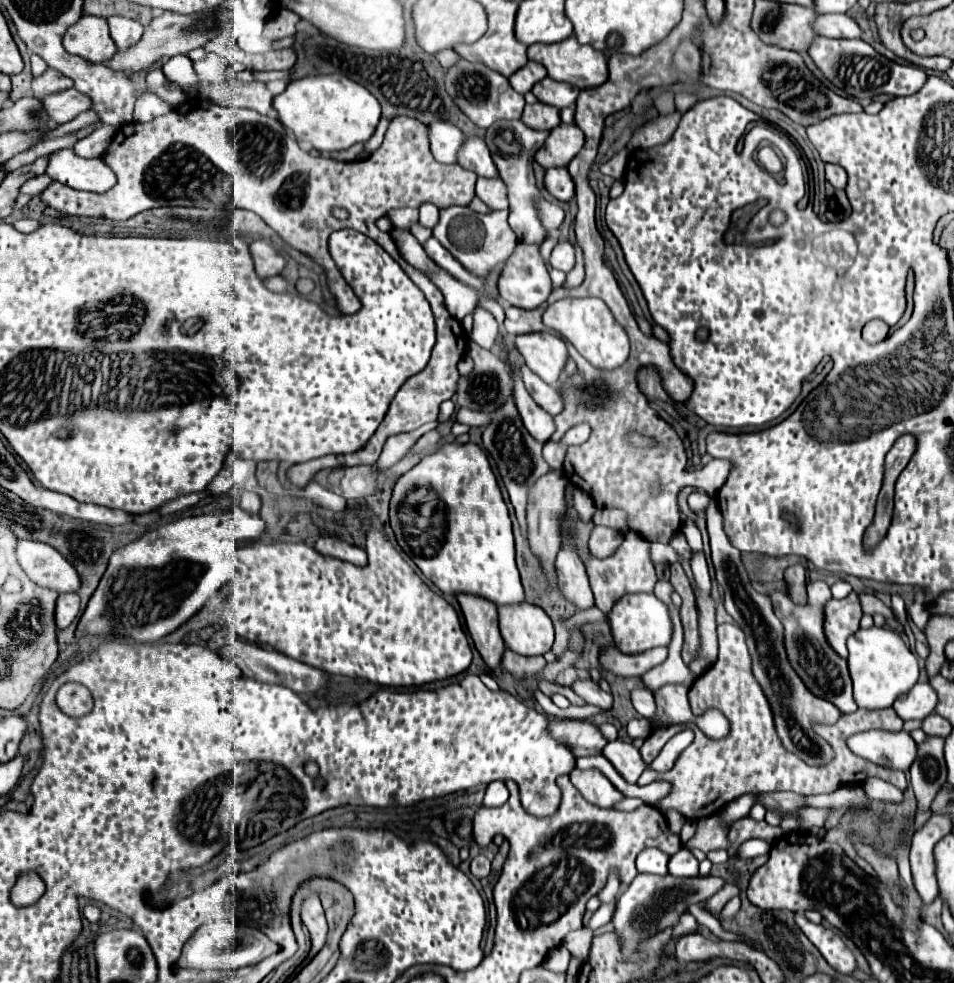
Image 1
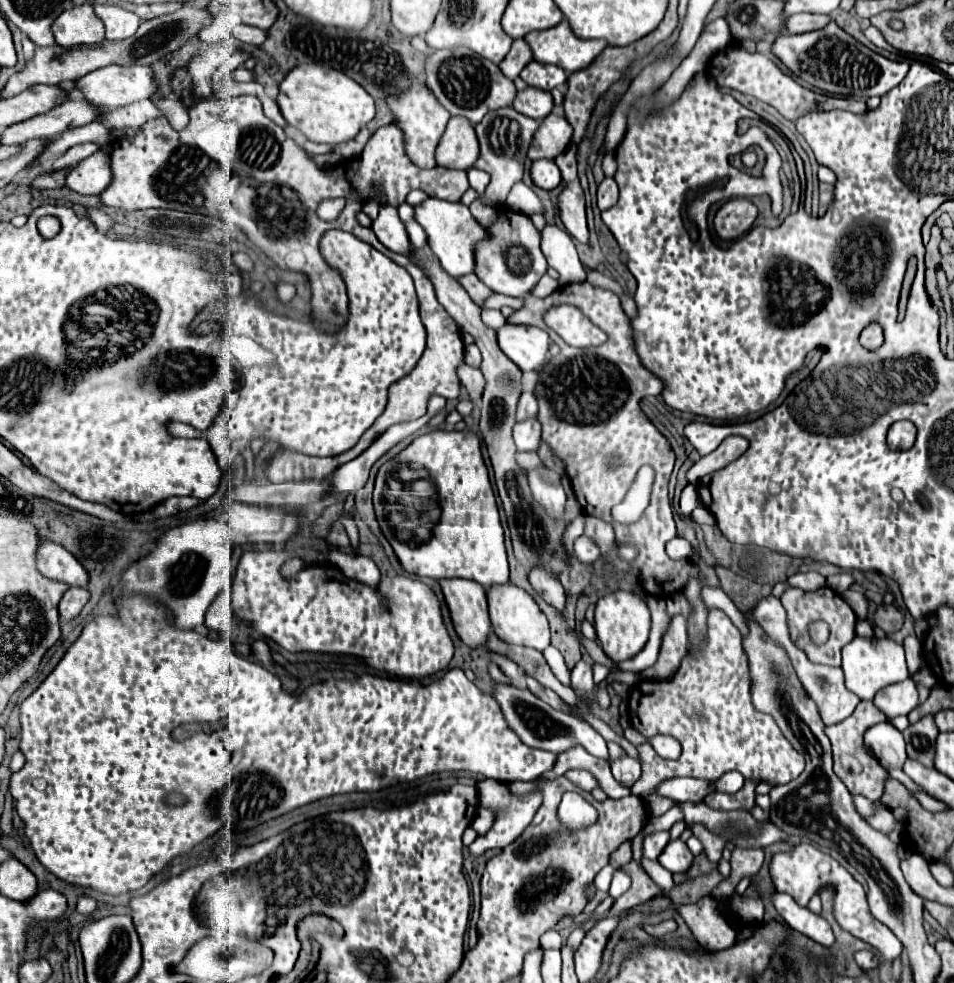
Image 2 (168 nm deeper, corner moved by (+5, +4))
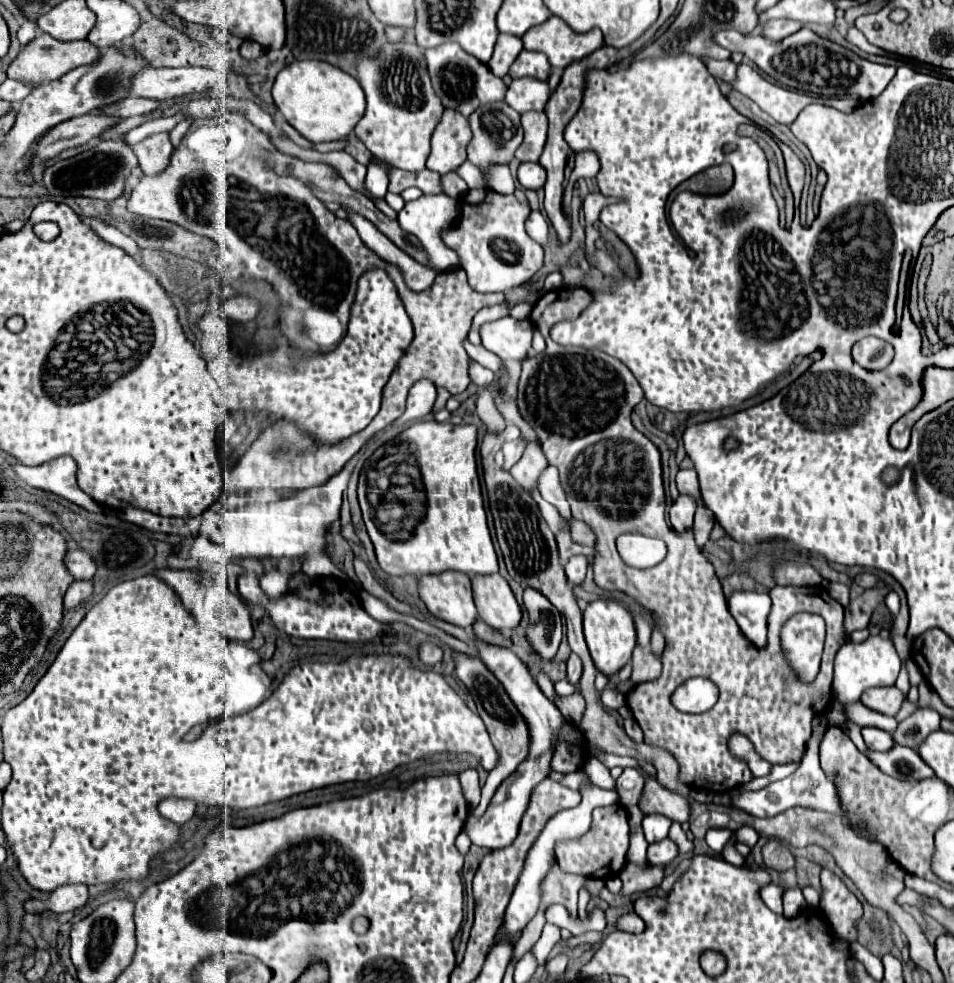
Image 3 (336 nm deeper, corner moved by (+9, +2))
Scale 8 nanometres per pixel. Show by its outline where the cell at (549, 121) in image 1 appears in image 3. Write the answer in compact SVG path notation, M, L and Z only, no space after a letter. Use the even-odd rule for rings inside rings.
M513 79L507 89L505 101L519 113L525 111L543 111L549 101L549 87L545 81L537 79Z

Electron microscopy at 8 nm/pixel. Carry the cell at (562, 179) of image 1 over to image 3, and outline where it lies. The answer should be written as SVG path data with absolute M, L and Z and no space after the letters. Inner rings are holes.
M521 163L517 179L525 189L537 191L537 189L541 189L545 185L547 175L545 175L545 169L539 163Z

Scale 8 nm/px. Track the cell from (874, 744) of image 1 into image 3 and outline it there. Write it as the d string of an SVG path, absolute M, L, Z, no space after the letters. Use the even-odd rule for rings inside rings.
M863 727L861 735L863 735L863 739L865 739L865 743L867 743L867 747L871 751L885 753L885 751L889 751L895 745L891 733L887 733L883 729L877 729L877 727Z

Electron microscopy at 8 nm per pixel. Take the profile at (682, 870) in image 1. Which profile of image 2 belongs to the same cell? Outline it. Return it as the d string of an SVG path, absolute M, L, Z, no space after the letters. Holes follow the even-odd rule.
M681 839L669 841L665 851L659 855L659 863L671 873L687 871L691 861L693 861L693 853L689 851L689 847Z

